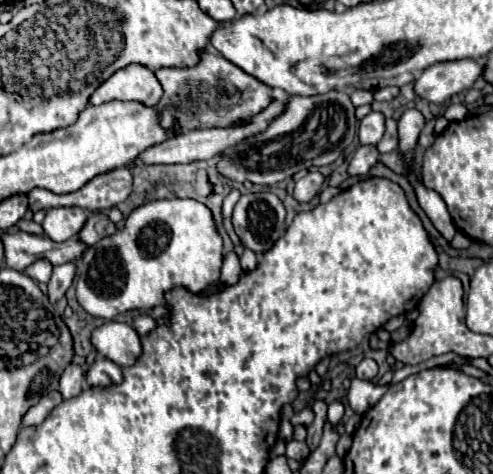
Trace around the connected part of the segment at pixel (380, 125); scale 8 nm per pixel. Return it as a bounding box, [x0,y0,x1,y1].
[358,112,384,144]

